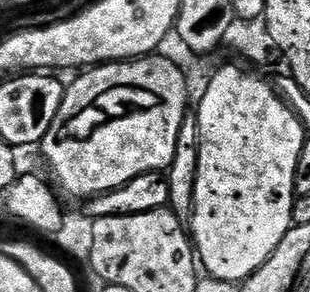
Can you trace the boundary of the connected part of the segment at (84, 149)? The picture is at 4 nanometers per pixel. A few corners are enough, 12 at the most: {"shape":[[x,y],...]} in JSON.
{"shape":[[154,53],[66,84],[41,144],[64,196],[163,173],[187,79]]}

